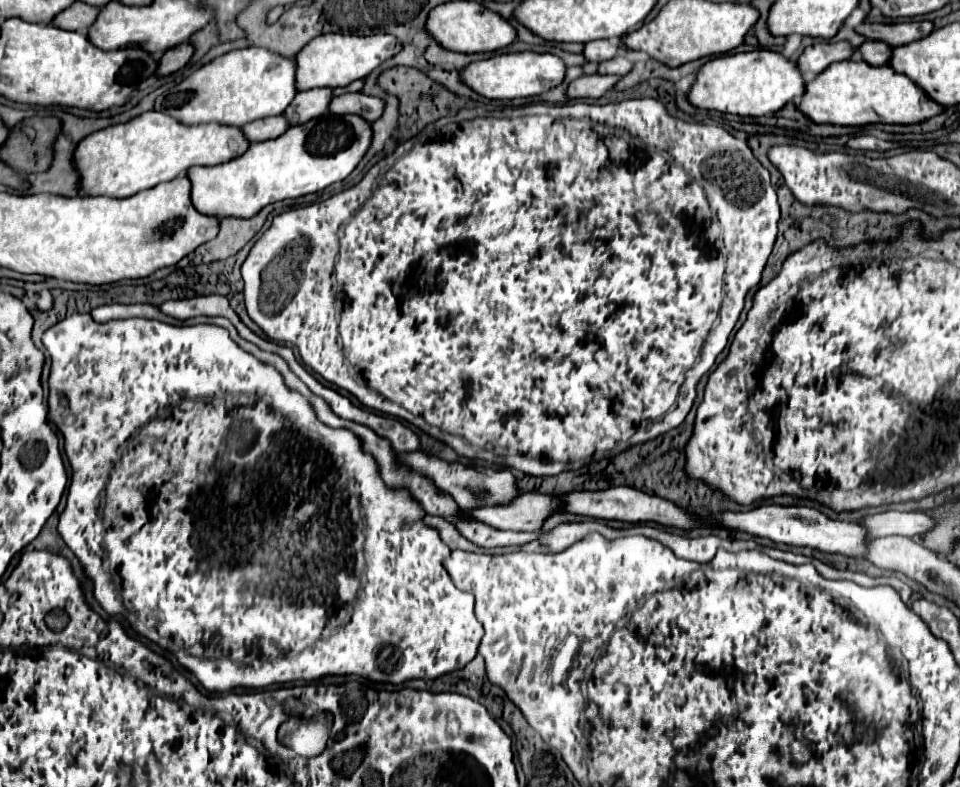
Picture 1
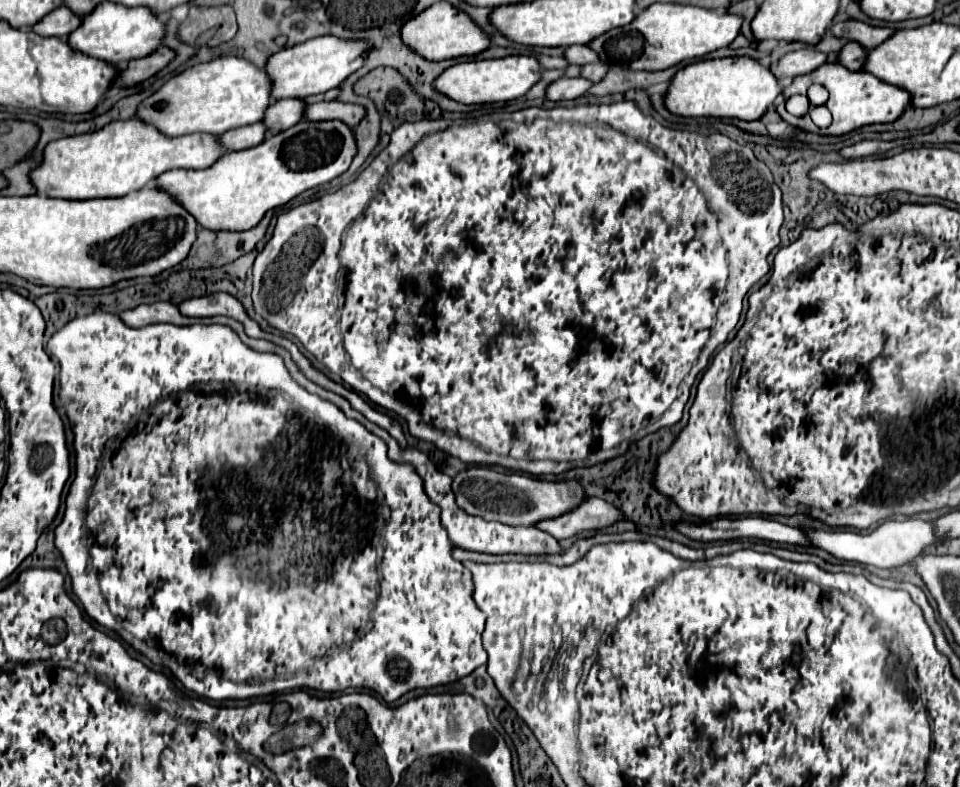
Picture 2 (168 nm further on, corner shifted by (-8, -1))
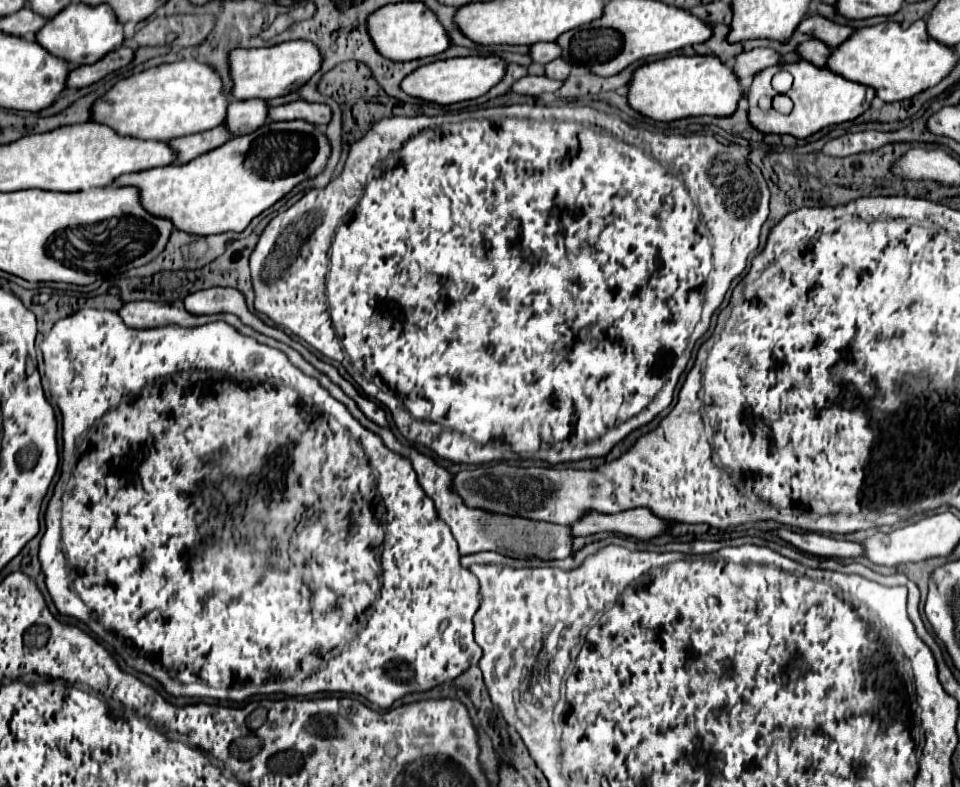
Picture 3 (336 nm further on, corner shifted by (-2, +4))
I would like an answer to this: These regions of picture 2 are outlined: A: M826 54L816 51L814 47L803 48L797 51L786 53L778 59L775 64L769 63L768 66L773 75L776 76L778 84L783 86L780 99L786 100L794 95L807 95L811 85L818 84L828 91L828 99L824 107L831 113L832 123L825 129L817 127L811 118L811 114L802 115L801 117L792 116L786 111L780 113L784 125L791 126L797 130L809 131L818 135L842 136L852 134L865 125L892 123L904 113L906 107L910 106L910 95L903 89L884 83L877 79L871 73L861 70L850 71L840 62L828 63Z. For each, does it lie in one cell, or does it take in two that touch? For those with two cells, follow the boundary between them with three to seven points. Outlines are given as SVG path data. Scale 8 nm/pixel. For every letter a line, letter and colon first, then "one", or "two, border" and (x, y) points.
A: two, border (827, 62), (823, 62), (805, 74), (799, 74), (787, 85), (783, 86)

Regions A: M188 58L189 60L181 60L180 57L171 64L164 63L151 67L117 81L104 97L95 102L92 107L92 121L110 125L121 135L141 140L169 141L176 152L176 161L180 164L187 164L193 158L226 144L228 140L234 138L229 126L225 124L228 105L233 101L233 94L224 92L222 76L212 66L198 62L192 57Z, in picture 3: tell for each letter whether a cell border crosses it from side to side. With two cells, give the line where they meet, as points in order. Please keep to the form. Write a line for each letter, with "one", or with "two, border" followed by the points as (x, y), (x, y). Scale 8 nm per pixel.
A: two, border (224, 123), (215, 125), (211, 129), (174, 137), (169, 141)

